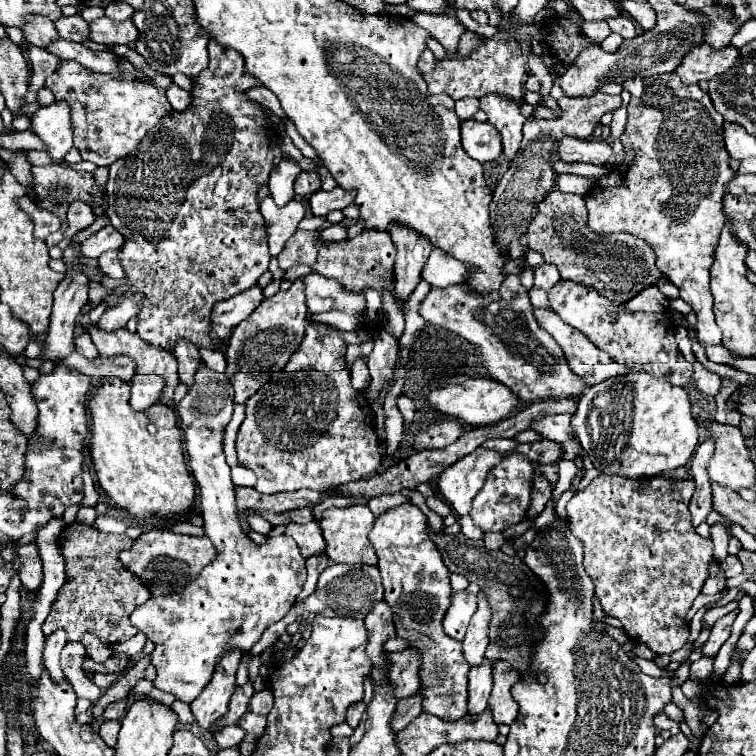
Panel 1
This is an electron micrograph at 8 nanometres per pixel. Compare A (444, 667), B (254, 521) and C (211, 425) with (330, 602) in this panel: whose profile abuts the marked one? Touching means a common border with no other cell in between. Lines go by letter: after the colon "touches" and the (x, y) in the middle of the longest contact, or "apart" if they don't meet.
A: touches (381, 581)
B: apart
C: touches (271, 624)

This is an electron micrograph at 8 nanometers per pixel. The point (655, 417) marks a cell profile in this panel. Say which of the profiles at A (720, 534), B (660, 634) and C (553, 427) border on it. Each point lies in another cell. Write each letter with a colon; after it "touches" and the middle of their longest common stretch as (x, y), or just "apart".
A: apart
B: touches (629, 477)
C: touches (572, 426)

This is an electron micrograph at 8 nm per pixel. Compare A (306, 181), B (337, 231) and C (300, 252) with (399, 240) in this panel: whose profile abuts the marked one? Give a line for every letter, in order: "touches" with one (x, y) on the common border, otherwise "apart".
A: apart
B: apart
C: touches (394, 266)

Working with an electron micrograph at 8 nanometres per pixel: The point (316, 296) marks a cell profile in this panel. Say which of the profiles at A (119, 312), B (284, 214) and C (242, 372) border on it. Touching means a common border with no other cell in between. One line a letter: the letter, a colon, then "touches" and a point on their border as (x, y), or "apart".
A: apart
B: apart
C: touches (304, 296)

